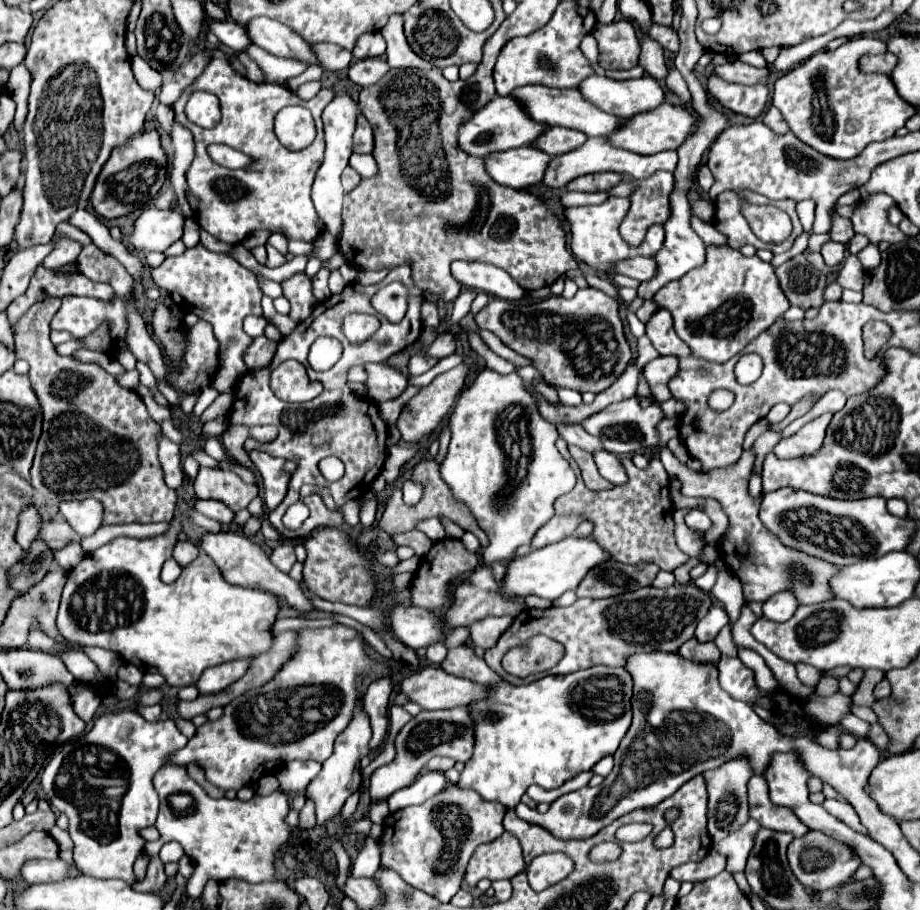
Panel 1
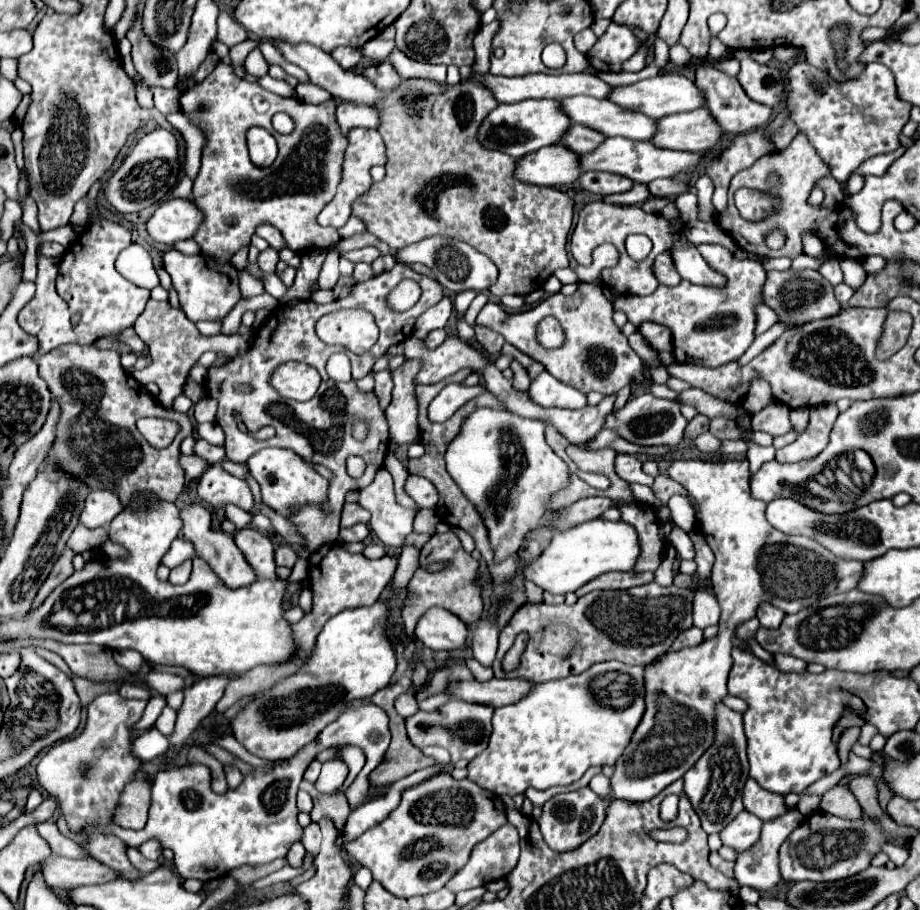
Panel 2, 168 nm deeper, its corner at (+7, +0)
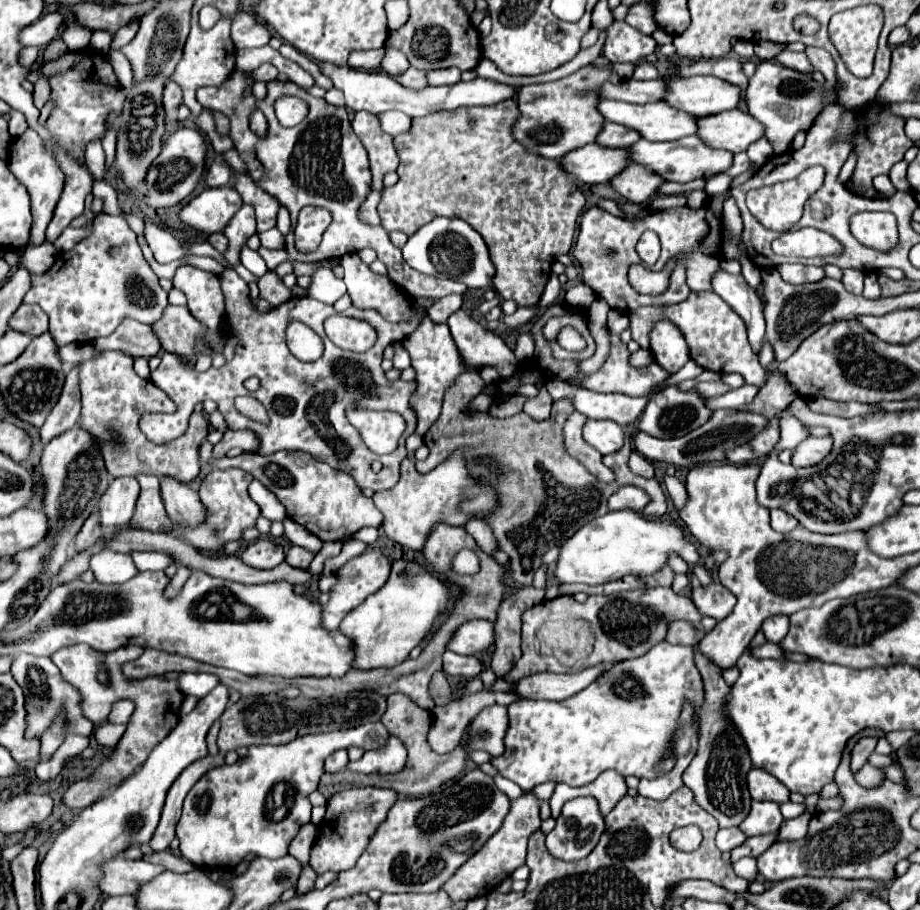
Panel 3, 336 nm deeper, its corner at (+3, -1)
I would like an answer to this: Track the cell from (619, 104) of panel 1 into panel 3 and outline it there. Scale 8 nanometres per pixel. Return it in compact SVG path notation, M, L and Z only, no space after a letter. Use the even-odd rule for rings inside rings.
M713 75L665 81L669 85L665 101L669 105L679 105L679 109L687 109L687 113L695 113L697 117L737 109L743 101L741 89L737 85L731 85Z

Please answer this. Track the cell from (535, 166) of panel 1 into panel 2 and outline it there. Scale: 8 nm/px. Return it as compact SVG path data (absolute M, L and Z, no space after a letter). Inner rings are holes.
M561 144L539 148L527 156L515 160L513 176L519 182L535 184L535 186L557 186L571 184L579 178L577 154L567 152Z

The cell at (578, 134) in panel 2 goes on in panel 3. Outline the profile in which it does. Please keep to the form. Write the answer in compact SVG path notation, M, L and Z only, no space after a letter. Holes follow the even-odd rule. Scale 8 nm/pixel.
M607 123L603 127L603 133L599 133L599 145L605 147L629 147L633 143L637 143L641 139L641 135L635 129L629 129L625 125L619 123Z

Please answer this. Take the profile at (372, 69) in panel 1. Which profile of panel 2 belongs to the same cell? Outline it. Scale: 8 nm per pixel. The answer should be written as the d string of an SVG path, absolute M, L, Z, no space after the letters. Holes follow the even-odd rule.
M387 60L371 62L369 66L365 66L361 70L361 76L371 80L375 84L375 88L379 88L379 90L395 88L395 84L399 84L399 80L401 80L401 76L397 72L393 72L393 68L391 68L391 64Z

